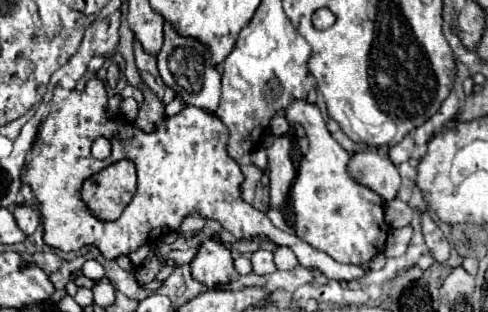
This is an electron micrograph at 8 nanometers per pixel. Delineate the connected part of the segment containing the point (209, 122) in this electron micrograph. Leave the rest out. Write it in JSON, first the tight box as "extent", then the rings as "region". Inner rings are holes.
{"extent":[22,76,364,280],"region":[[[92,76],[86,82],[84,92],[56,86],[48,118],[30,152],[22,182],[32,188],[36,206],[42,214],[44,242],[62,252],[80,250],[90,244],[96,246],[106,260],[116,260],[144,244],[158,242],[168,232],[178,232],[186,216],[198,214],[202,218],[218,220],[236,238],[266,234],[278,246],[292,248],[302,266],[322,270],[328,280],[356,280],[364,274],[360,266],[338,264],[328,254],[308,246],[296,234],[278,230],[264,212],[242,200],[240,188],[244,174],[240,164],[228,156],[228,128],[216,114],[186,106],[176,116],[164,116],[154,132],[144,132],[124,116],[110,118],[106,86],[98,76]],[[100,136],[108,138],[112,144],[112,154],[106,160],[96,160],[90,154],[94,140]],[[122,158],[130,158],[136,164],[138,190],[122,216],[116,222],[106,222],[90,212],[88,204],[80,198],[80,190],[86,178]]]}

